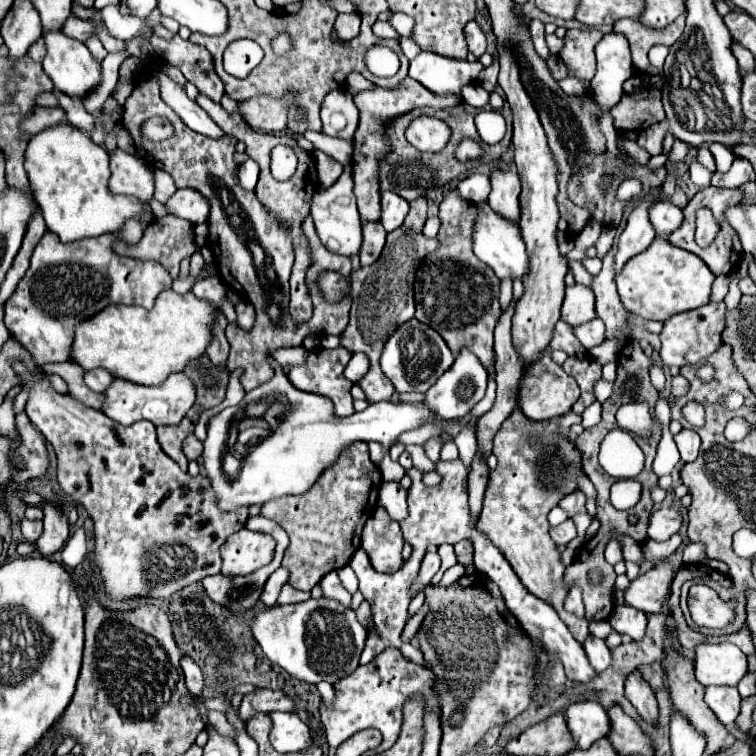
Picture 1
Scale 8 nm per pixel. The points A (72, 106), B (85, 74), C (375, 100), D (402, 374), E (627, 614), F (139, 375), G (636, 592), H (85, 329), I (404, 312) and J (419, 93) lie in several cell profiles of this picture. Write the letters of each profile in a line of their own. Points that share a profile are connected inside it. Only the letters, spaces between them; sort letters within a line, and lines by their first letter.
A
B
C J
D
E
F H
G
I

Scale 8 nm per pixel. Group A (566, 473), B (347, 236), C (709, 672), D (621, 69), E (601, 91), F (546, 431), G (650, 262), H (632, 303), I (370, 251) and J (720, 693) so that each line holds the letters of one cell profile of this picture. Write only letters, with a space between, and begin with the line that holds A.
A F
B
C
D E
G H
I
J

